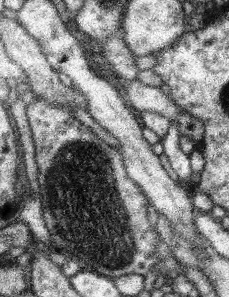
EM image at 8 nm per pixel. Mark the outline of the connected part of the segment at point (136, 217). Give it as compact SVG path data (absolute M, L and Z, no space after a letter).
M39 97L26 106L26 119L34 145L42 218L52 250L61 251L65 258L75 260L81 270L95 271L107 278L127 274L144 276L159 262L156 250L159 237L147 223L144 192L124 171L124 160L118 149L95 137L88 127L74 119L68 109L50 105Z

